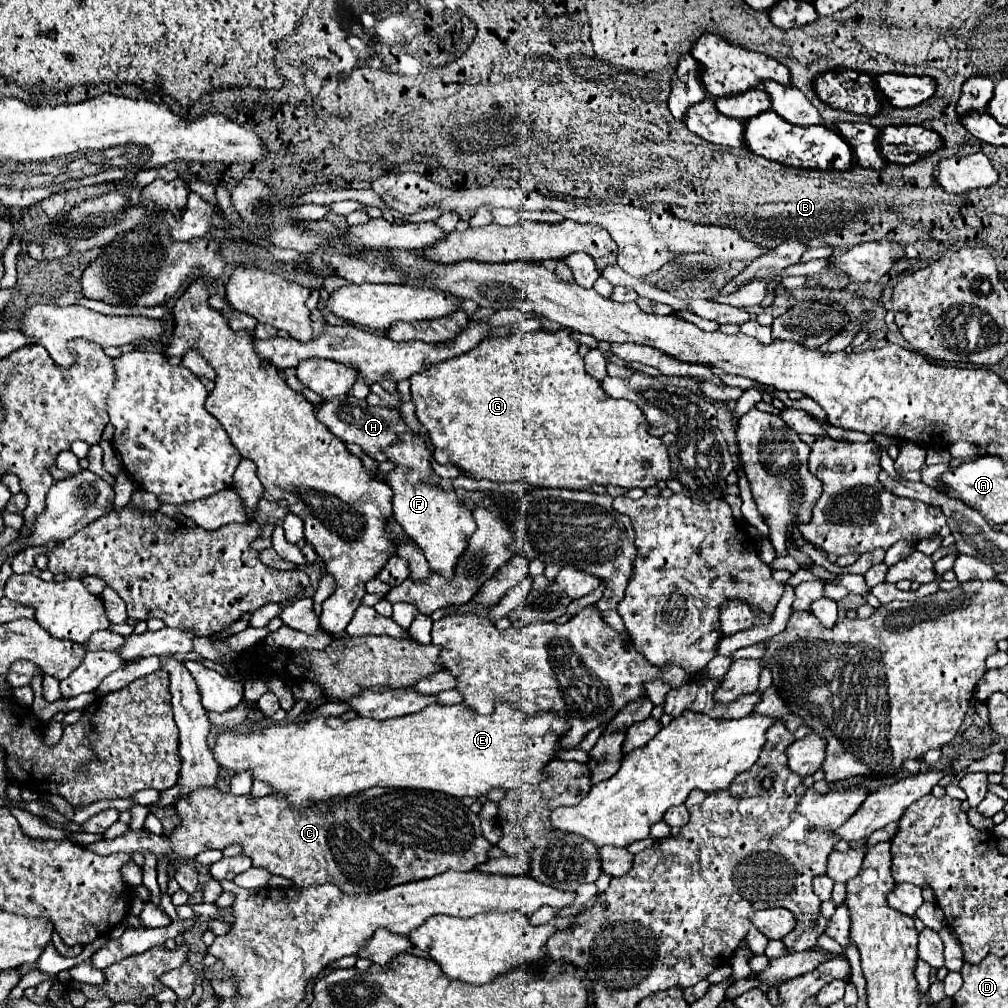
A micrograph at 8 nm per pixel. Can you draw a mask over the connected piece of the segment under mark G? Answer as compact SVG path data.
M559 329L559 331L535 331L535 333L511 333L507 337L497 337L497 339L483 339L475 349L461 357L453 357L449 361L437 363L429 367L423 373L415 373L409 377L411 381L411 399L415 403L415 413L417 419L425 425L429 431L429 437L433 441L433 457L437 463L447 465L451 461L457 465L465 475L473 475L475 479L489 479L489 481L527 481L535 487L565 487L571 490L589 489L591 485L619 485L625 489L631 487L653 487L661 479L669 479L671 475L671 459L669 459L669 447L661 441L661 437L655 437L649 433L649 423L645 421L643 411L627 401L627 399L611 399L605 395L601 383L593 377L589 377L583 369L583 357L577 353L579 343L569 337L569 329Z

